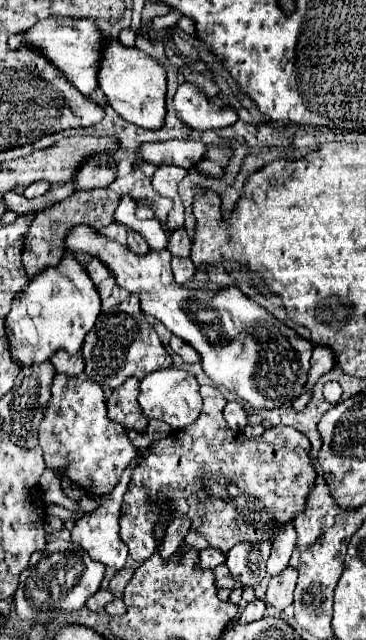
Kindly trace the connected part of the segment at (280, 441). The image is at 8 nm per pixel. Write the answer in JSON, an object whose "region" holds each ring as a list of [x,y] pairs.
{"region":[[[203,385],[199,391],[203,400],[203,407],[199,419],[197,419],[195,423],[191,423],[187,429],[173,431],[169,437],[153,441],[153,443],[149,445],[149,453],[143,455],[143,457],[139,459],[139,463],[135,465],[135,469],[133,469],[133,475],[131,475],[131,481],[129,481],[129,491],[125,493],[125,501],[123,501],[123,507],[121,507],[121,531],[123,531],[123,541],[125,541],[127,547],[129,547],[129,557],[127,557],[127,565],[125,565],[121,571],[117,571],[117,575],[115,575],[115,577],[111,579],[111,583],[109,583],[109,591],[111,591],[117,599],[123,597],[123,591],[125,591],[129,579],[133,577],[133,573],[137,571],[137,567],[141,567],[143,561],[149,559],[149,557],[157,551],[159,539],[155,537],[155,527],[157,527],[161,521],[171,523],[171,521],[177,519],[177,517],[185,517],[185,519],[191,521],[191,531],[201,533],[201,535],[209,541],[209,547],[217,547],[221,553],[227,553],[229,547],[237,545],[237,543],[243,543],[243,541],[269,541],[269,543],[273,543],[275,537],[279,535],[281,527],[283,527],[285,523],[293,521],[295,515],[299,515],[299,513],[305,511],[305,507],[307,507],[309,491],[313,489],[315,479],[317,479],[317,473],[315,473],[315,469],[313,469],[313,465],[311,465],[311,445],[309,445],[307,437],[305,437],[301,431],[297,431],[295,427],[271,427],[271,429],[267,429],[261,437],[257,437],[257,439],[247,439],[243,433],[231,431],[231,429],[227,427],[227,423],[223,421],[223,411],[221,411],[221,409],[227,405],[227,401],[225,401],[225,397],[219,393],[219,389],[217,389],[217,387]]]}

